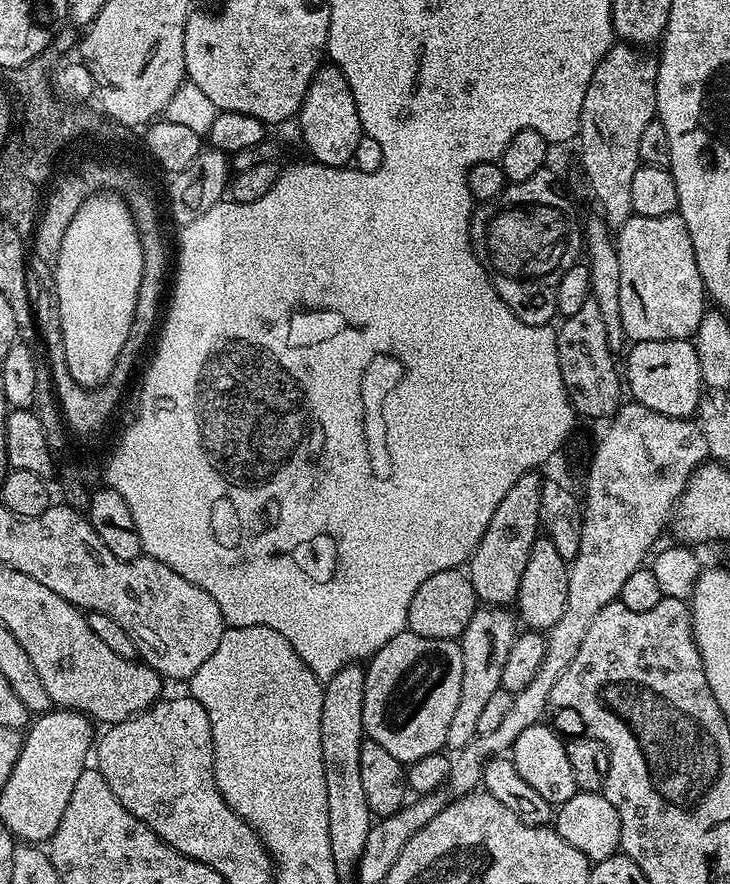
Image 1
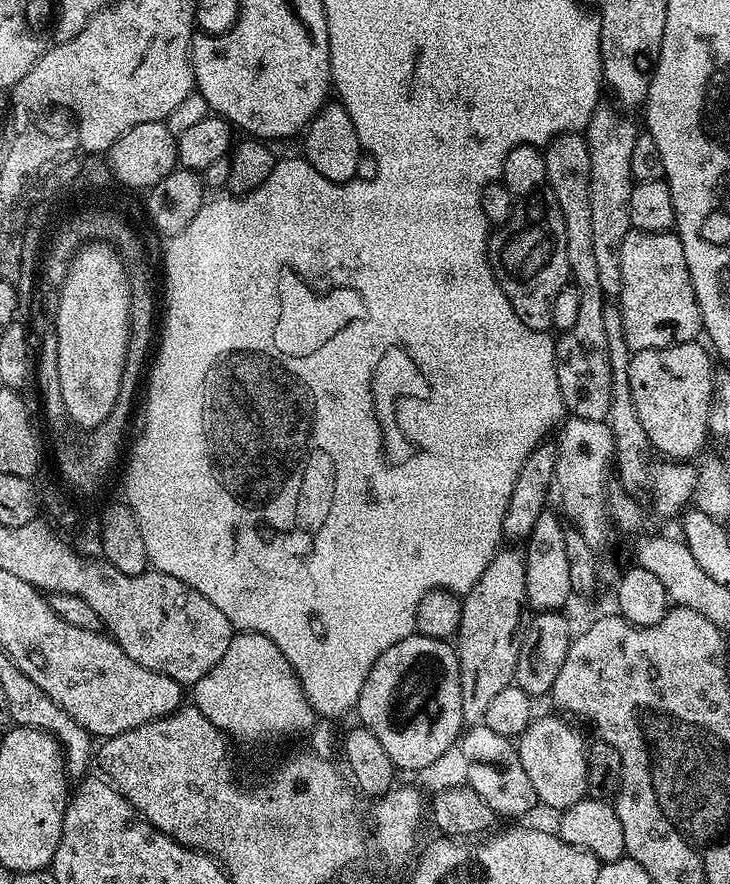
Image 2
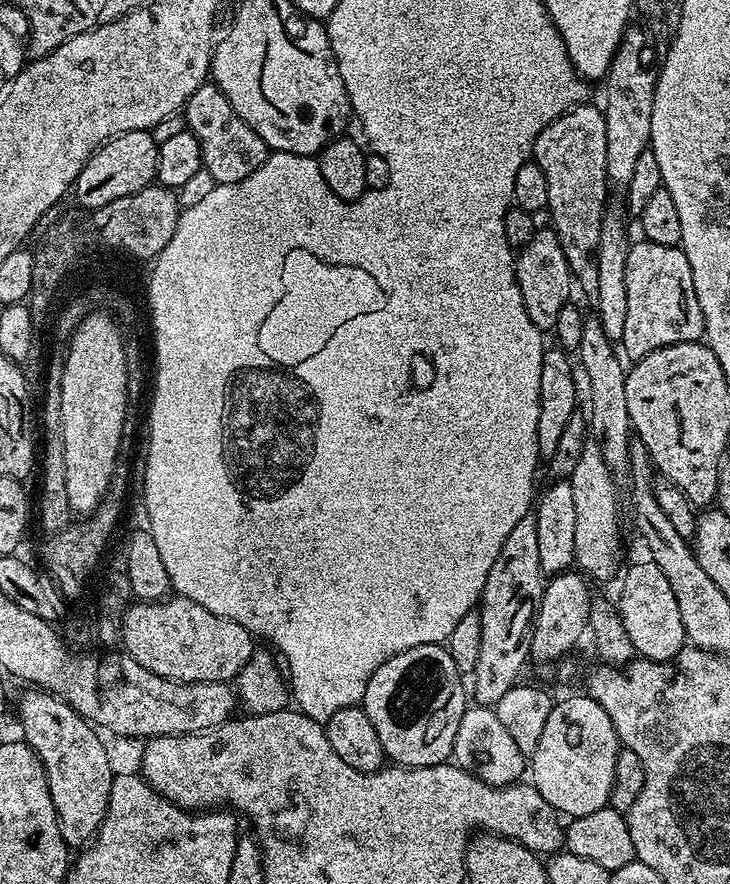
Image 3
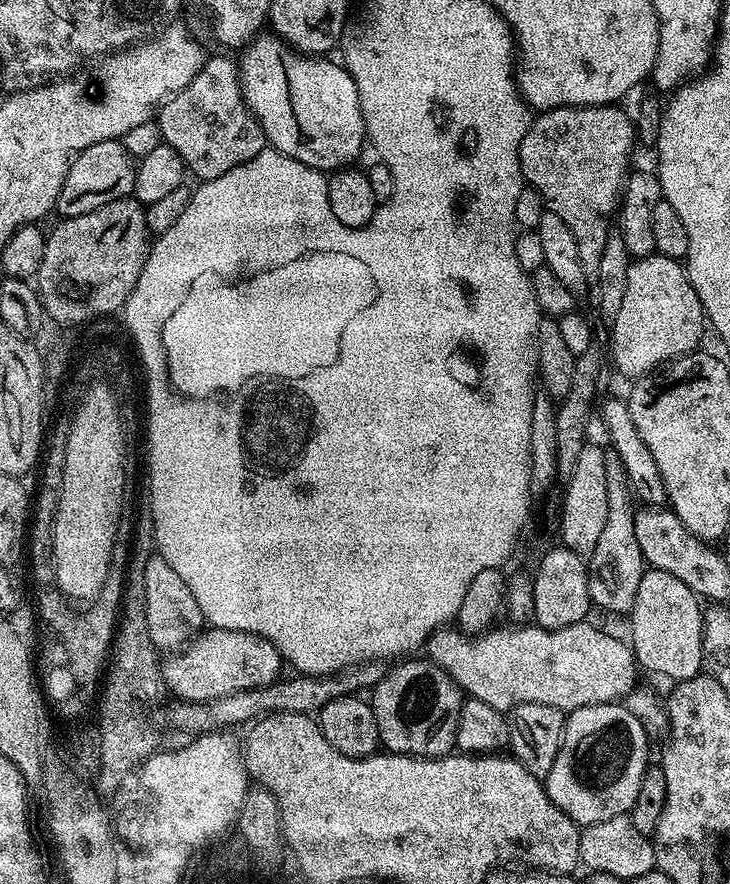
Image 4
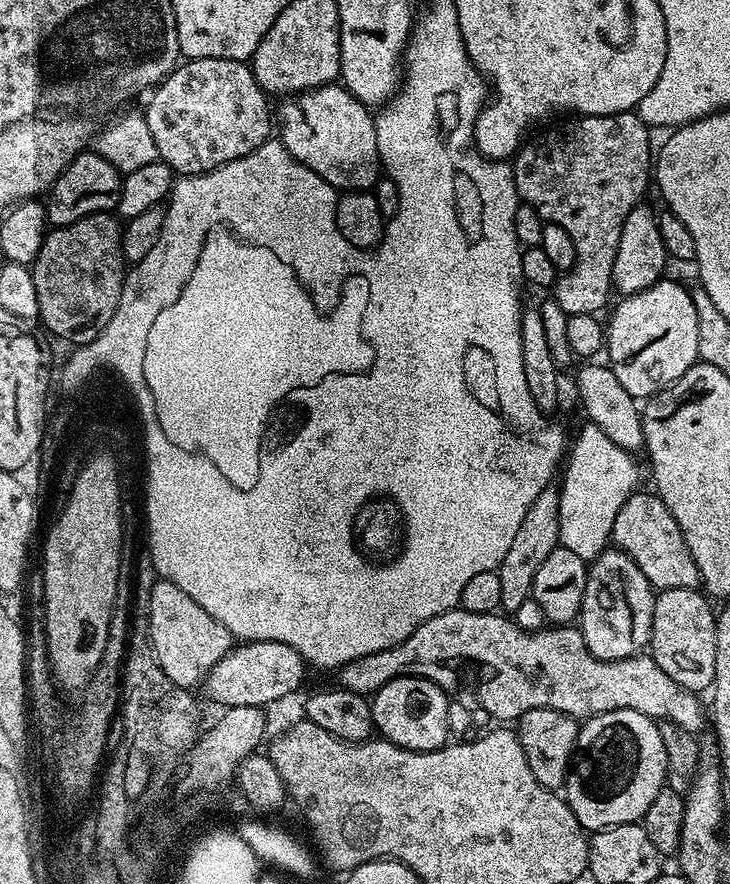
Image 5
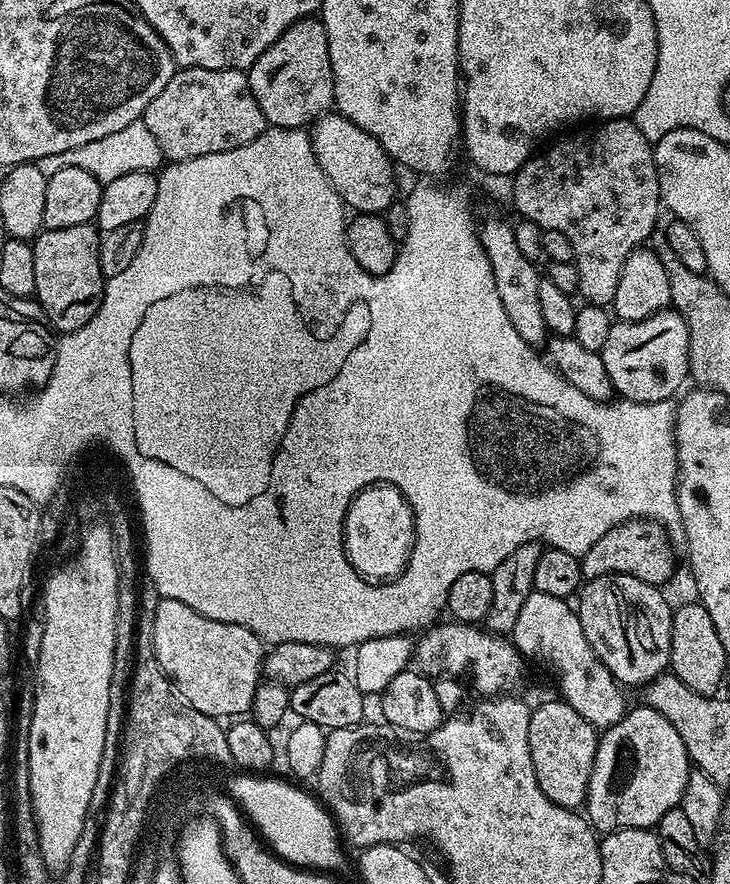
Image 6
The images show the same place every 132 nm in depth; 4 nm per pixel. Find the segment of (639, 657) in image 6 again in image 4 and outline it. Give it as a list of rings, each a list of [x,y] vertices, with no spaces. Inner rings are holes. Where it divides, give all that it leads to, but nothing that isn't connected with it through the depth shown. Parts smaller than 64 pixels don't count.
[[[609,451],[605,455],[606,474],[606,526],[602,526],[602,535],[594,545],[592,555],[587,557],[588,589],[592,595],[593,605],[598,609],[605,608],[608,612],[631,613],[634,594],[638,594],[638,582],[642,582],[642,574],[646,570],[642,546],[638,546],[638,534],[634,534],[634,518],[638,511],[638,501],[632,487],[630,478],[626,478],[626,466],[622,466],[622,458],[616,451]]]

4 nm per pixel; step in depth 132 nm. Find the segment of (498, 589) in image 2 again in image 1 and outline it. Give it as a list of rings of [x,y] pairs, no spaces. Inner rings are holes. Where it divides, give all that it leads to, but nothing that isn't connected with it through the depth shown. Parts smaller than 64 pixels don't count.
[[[477,607],[469,625],[458,639],[462,650],[462,694],[458,694],[458,707],[454,709],[450,726],[446,730],[445,749],[452,748],[453,753],[458,753],[476,739],[478,717],[482,715],[482,710],[487,705],[488,699],[493,696],[494,690],[501,688],[502,666],[506,666],[506,654],[510,654],[517,635],[517,617],[507,607]]]

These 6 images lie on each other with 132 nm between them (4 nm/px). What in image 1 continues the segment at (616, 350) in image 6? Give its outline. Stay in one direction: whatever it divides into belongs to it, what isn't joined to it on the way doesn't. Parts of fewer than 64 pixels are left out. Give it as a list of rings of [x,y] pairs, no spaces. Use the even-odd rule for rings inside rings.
[[[635,214],[629,216],[626,223],[619,225],[617,234],[614,236],[616,253],[618,254],[618,270],[622,278],[622,286],[620,287],[620,301],[622,302],[622,326],[624,327],[624,335],[629,341],[637,340],[687,340],[695,337],[698,330],[698,322],[702,322],[706,311],[706,293],[704,291],[704,283],[702,282],[702,274],[698,270],[698,262],[694,258],[694,242],[690,242],[690,230],[686,230],[686,222],[679,216],[673,214],[663,216],[662,218],[646,218],[645,216],[637,216]]]

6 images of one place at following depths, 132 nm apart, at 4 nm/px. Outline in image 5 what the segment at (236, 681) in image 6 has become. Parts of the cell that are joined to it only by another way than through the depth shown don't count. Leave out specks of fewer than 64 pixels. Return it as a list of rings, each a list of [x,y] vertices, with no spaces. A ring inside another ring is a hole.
[[[157,579],[150,590],[148,607],[148,639],[152,641],[152,652],[162,666],[166,678],[180,688],[189,690],[203,685],[210,670],[234,647],[234,637],[222,622],[218,622],[184,588],[174,586],[174,582]]]

